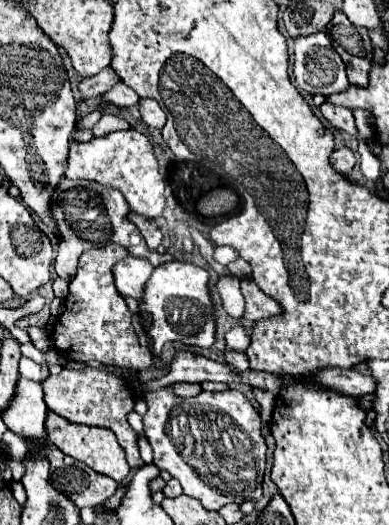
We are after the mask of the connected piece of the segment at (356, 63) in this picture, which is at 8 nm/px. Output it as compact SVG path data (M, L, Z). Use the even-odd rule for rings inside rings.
M340 45L340 57L346 63L346 73L348 73L350 83L366 87L368 85L368 71L370 71L370 51L368 51L368 55L352 55Z

